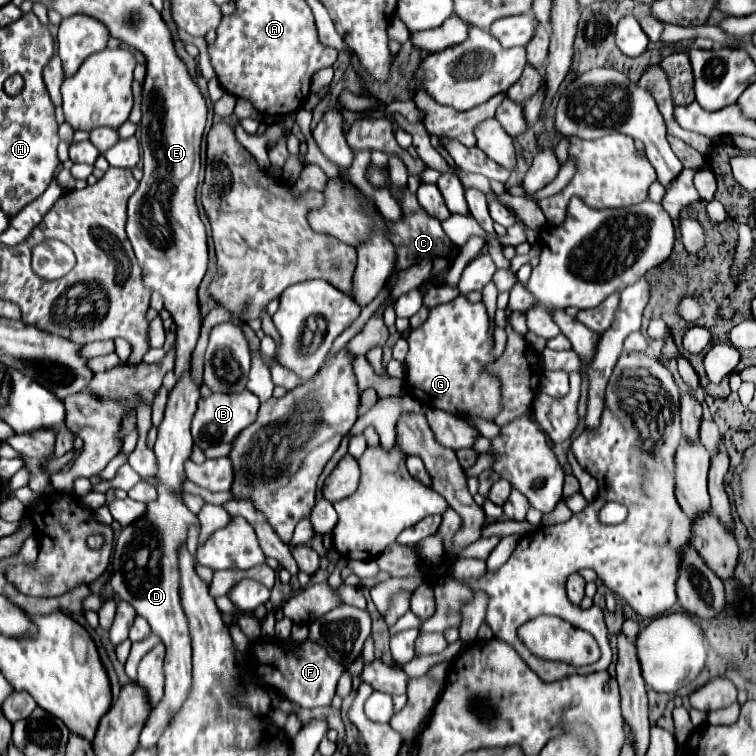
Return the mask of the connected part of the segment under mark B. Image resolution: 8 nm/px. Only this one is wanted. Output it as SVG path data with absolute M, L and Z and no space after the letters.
M242 390L240 394L212 394L208 398L200 398L198 410L192 418L192 438L204 450L212 442L232 442L238 432L242 432L252 420L256 420L260 408L260 400L250 390Z

